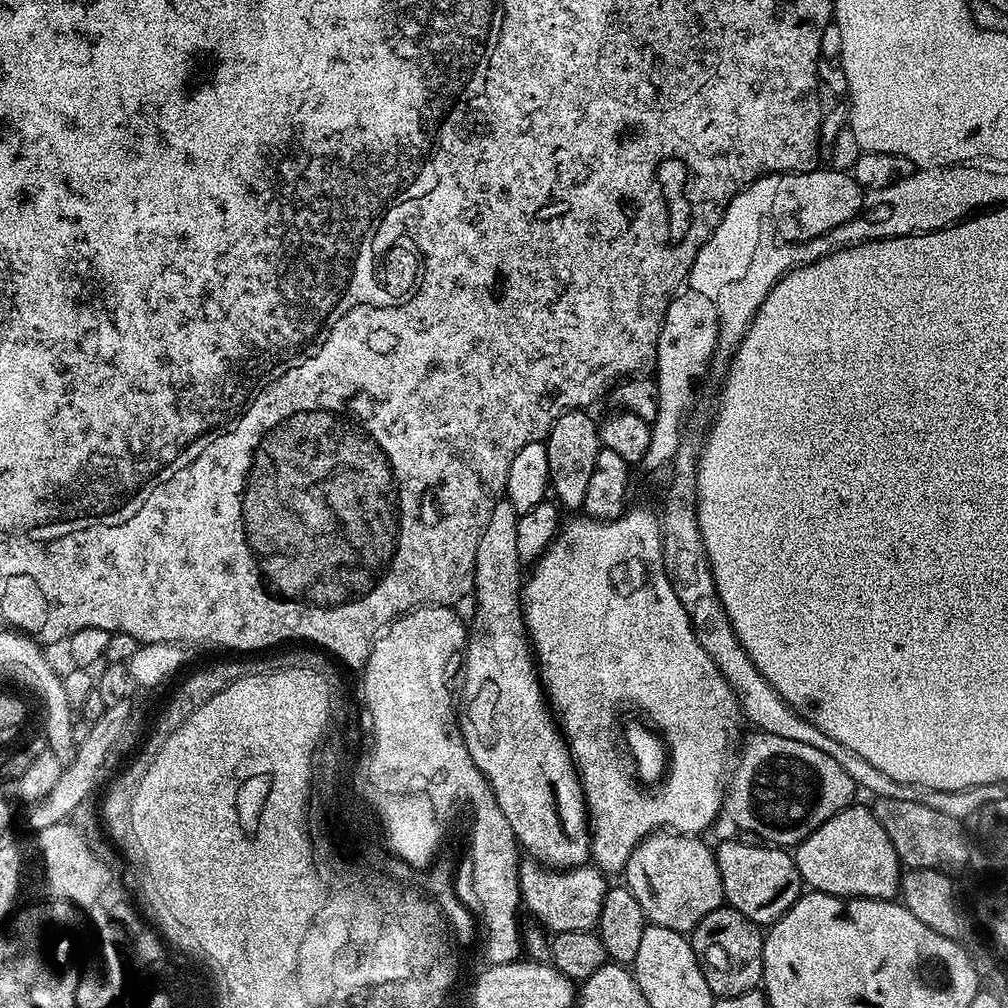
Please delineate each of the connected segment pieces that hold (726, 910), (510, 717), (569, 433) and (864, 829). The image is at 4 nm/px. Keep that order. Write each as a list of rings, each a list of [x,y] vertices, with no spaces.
[[[721,906],[718,910],[706,914],[706,918],[702,918],[702,922],[698,922],[698,926],[693,928],[690,933],[690,943],[696,955],[696,965],[702,970],[702,974],[706,978],[706,986],[710,986],[713,997],[742,994],[761,983],[764,975],[764,938],[765,933],[762,931],[761,925],[738,914],[738,910],[727,906]]]
[[[508,499],[500,500],[490,514],[490,522],[486,522],[486,530],[482,530],[482,538],[478,538],[478,554],[476,555],[476,571],[474,573],[474,597],[476,596],[476,625],[471,625],[468,643],[462,653],[464,660],[464,693],[458,696],[458,720],[464,725],[459,725],[458,732],[464,744],[468,747],[468,753],[472,755],[472,761],[482,770],[482,774],[490,782],[494,790],[494,798],[498,806],[502,806],[502,814],[506,814],[506,822],[510,822],[510,830],[514,830],[516,842],[531,859],[541,866],[547,866],[553,870],[565,868],[578,868],[587,865],[590,860],[590,833],[588,830],[588,810],[584,807],[584,791],[580,785],[580,776],[576,773],[576,766],[572,762],[572,754],[568,750],[568,741],[564,733],[558,727],[557,717],[550,707],[543,687],[540,683],[540,674],[536,667],[534,653],[530,647],[528,630],[524,627],[524,609],[522,607],[522,561],[518,554],[518,522],[520,513],[514,510],[514,506]]]
[[[584,410],[564,412],[554,422],[546,441],[546,458],[550,462],[550,488],[554,496],[556,492],[555,499],[564,510],[579,509],[583,505],[586,489],[590,487],[590,474],[594,474],[594,462],[598,462],[598,454],[602,447],[597,421],[592,421],[588,414]]]
[[[856,807],[843,808],[795,845],[796,868],[811,891],[862,900],[891,900],[900,890],[900,859],[871,807]]]

